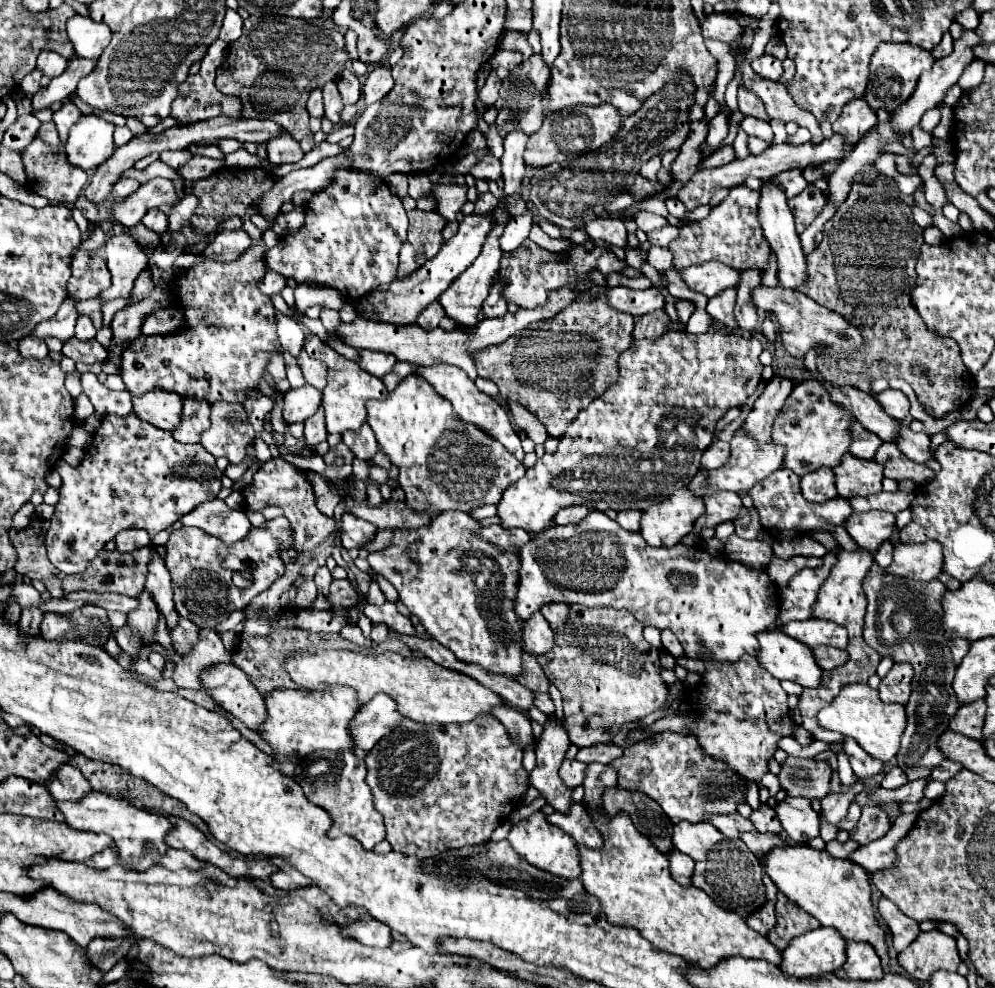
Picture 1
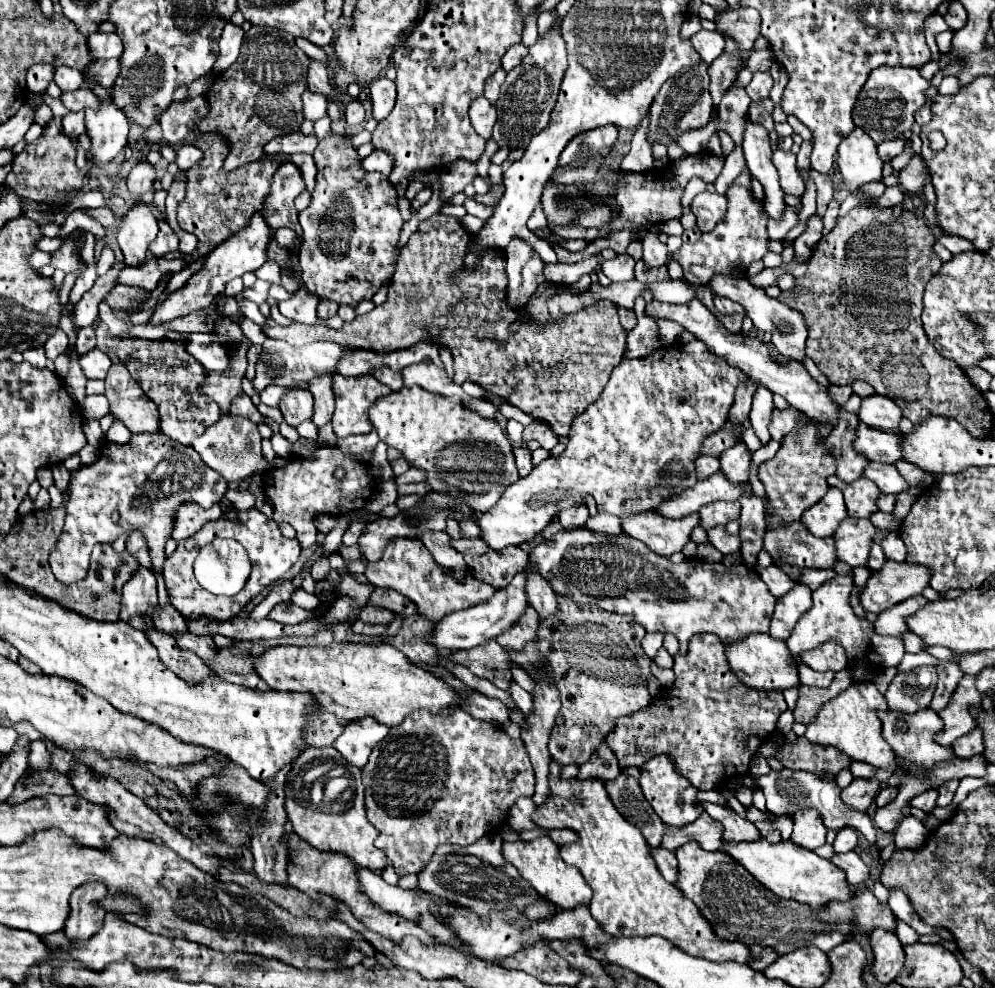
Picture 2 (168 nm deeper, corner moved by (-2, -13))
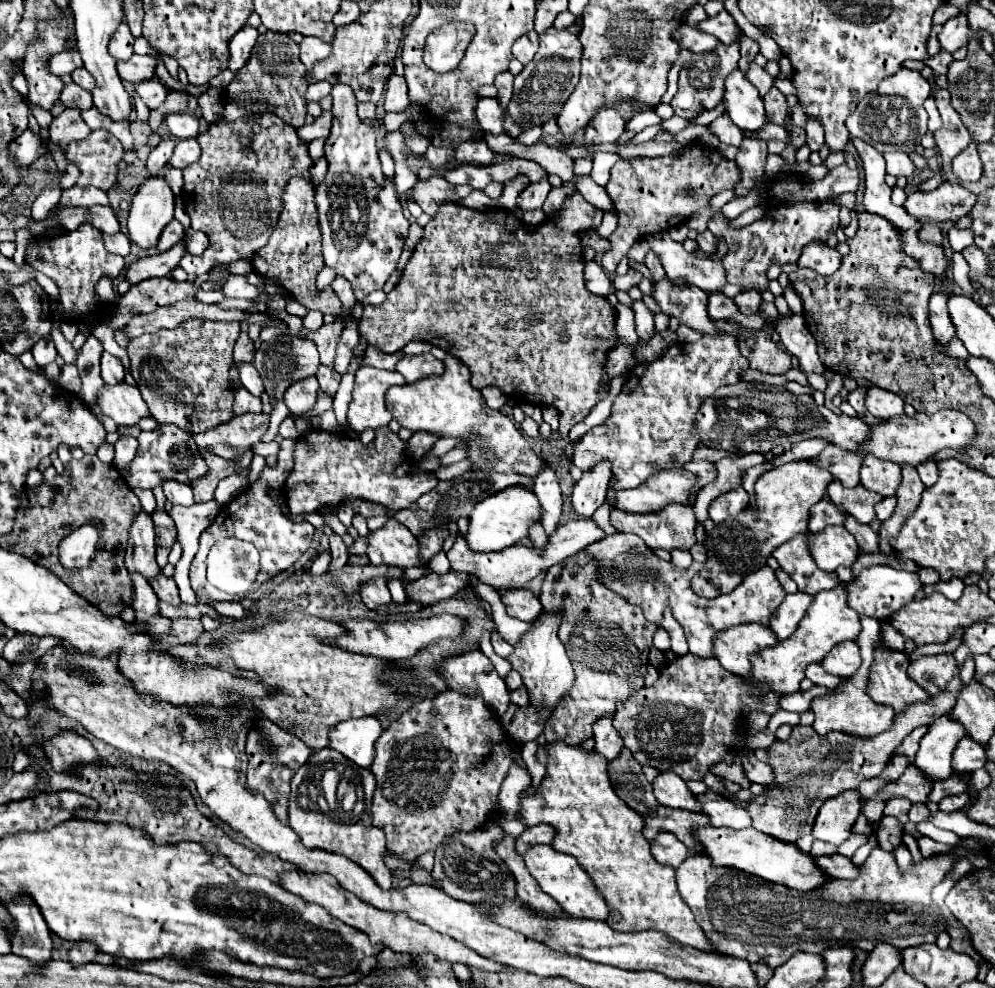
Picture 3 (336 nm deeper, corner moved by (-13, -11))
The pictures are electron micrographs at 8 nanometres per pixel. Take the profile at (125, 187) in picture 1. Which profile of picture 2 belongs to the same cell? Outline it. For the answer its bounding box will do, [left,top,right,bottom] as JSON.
[126,160,158,198]

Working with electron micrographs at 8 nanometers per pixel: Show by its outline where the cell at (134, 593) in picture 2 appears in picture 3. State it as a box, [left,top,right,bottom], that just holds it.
[125,512,161,580]

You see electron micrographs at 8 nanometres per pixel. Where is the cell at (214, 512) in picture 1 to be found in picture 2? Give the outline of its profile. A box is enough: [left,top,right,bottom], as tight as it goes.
[172,502,222,542]

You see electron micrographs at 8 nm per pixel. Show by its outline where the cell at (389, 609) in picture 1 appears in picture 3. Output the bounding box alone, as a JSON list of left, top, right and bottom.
[361,578,393,610]

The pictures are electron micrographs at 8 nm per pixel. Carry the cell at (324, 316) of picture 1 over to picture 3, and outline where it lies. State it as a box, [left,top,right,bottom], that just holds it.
[331,276,357,308]

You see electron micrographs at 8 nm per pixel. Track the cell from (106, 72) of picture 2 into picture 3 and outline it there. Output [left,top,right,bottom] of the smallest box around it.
[117,54,155,84]

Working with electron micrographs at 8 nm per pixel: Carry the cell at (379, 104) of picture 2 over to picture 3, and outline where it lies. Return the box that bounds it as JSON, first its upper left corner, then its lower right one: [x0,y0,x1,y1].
[383,74,409,112]

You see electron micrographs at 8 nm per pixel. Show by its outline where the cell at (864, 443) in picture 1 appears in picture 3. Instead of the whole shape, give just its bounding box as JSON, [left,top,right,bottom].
[811,444,861,488]

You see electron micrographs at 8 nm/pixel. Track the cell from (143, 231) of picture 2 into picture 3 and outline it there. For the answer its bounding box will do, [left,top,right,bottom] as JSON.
[127,176,173,250]

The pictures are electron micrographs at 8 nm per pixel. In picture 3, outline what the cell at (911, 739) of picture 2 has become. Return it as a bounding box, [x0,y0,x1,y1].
[867,644,929,712]

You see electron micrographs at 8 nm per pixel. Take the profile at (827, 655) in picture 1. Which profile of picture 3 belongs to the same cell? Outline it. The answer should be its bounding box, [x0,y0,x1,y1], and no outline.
[805,664,841,688]

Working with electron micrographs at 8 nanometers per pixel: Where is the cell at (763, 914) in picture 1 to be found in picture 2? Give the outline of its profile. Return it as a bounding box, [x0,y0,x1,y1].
[750,948,778,972]

